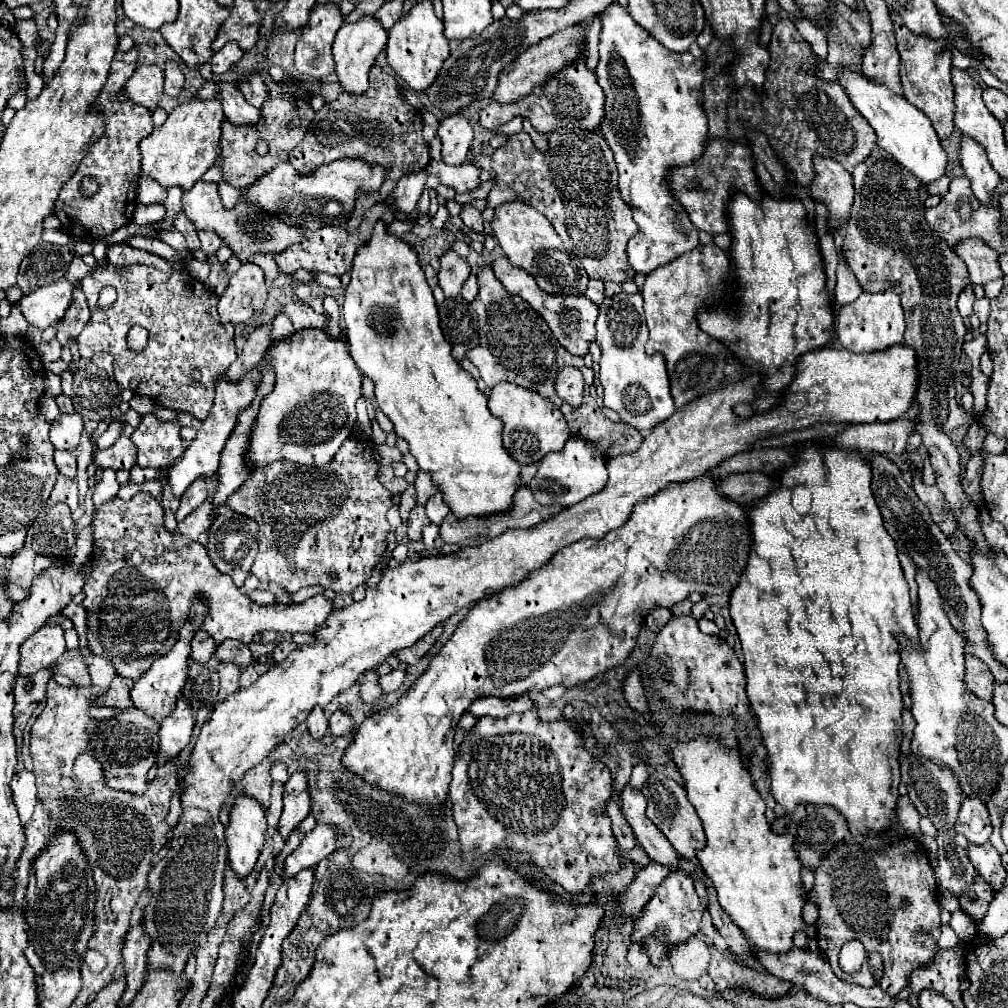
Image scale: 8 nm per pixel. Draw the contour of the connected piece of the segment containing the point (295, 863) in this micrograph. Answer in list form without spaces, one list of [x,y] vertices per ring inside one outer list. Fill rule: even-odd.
[[[316,823],[316,827],[302,839],[300,847],[294,849],[286,859],[284,859],[284,869],[282,869],[282,879],[294,877],[302,869],[314,867],[318,861],[328,857],[334,849],[334,833],[336,829],[326,823]]]

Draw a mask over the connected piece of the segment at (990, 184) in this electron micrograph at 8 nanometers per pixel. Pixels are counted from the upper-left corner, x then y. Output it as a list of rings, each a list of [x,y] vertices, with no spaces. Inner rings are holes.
[[[962,137],[960,145],[960,165],[968,179],[972,181],[972,191],[982,205],[990,205],[994,189],[1000,185],[998,173],[992,169],[984,149],[970,137]]]

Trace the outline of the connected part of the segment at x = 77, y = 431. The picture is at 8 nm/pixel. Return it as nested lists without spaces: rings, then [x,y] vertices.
[[[78,413],[60,415],[50,427],[50,441],[56,450],[72,451],[78,447],[83,431],[83,418]]]

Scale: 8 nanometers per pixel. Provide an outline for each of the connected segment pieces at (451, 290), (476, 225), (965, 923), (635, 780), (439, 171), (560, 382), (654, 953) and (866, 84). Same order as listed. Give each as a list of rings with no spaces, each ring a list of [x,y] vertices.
[[[448,251],[442,255],[438,279],[446,297],[458,297],[464,285],[464,279],[468,277],[470,277],[470,265],[466,263],[466,259],[462,259],[454,251]]]
[[[466,205],[464,211],[460,213],[460,217],[462,217],[462,221],[464,221],[464,225],[466,225],[466,229],[468,229],[470,233],[482,233],[482,235],[484,235],[484,219],[482,219],[482,211],[474,209],[472,205]]]
[[[956,911],[952,913],[952,921],[950,921],[950,927],[956,931],[956,935],[960,937],[960,941],[966,943],[976,938],[977,930],[976,925],[969,915],[962,913],[962,911]]]
[[[640,761],[634,769],[632,769],[632,777],[630,777],[630,787],[632,789],[636,789],[636,791],[640,791],[642,789],[642,785],[644,785],[644,781],[648,779],[648,767]]]
[[[432,161],[428,171],[436,173],[444,185],[454,187],[456,193],[470,193],[482,185],[480,167],[476,167],[474,163],[452,167],[452,165],[446,165],[444,161]]]
[[[564,367],[556,379],[556,393],[562,401],[578,407],[584,395],[584,377],[574,367]]]
[[[672,871],[658,885],[652,899],[644,905],[642,917],[638,917],[634,921],[634,931],[632,931],[630,939],[640,943],[642,947],[646,947],[646,953],[648,953],[652,965],[660,967],[668,959],[668,953],[674,947],[688,941],[688,937],[694,937],[700,931],[700,921],[702,921],[704,911],[706,911],[706,907],[702,905],[700,897],[694,889],[694,879],[690,875],[682,875],[680,871]]]
[[[820,63],[818,69],[812,69],[812,71],[818,73],[820,77],[824,77],[826,81],[838,81],[846,89],[852,105],[860,111],[862,117],[866,117],[870,127],[876,131],[878,145],[884,151],[888,151],[904,169],[908,169],[908,173],[912,173],[912,177],[922,181],[922,185],[928,185],[946,175],[948,155],[942,149],[940,139],[938,139],[936,131],[932,129],[930,119],[920,109],[916,109],[904,97],[894,95],[890,89],[868,81],[862,73],[854,73],[850,69],[842,69],[842,71],[832,69],[828,63]]]

